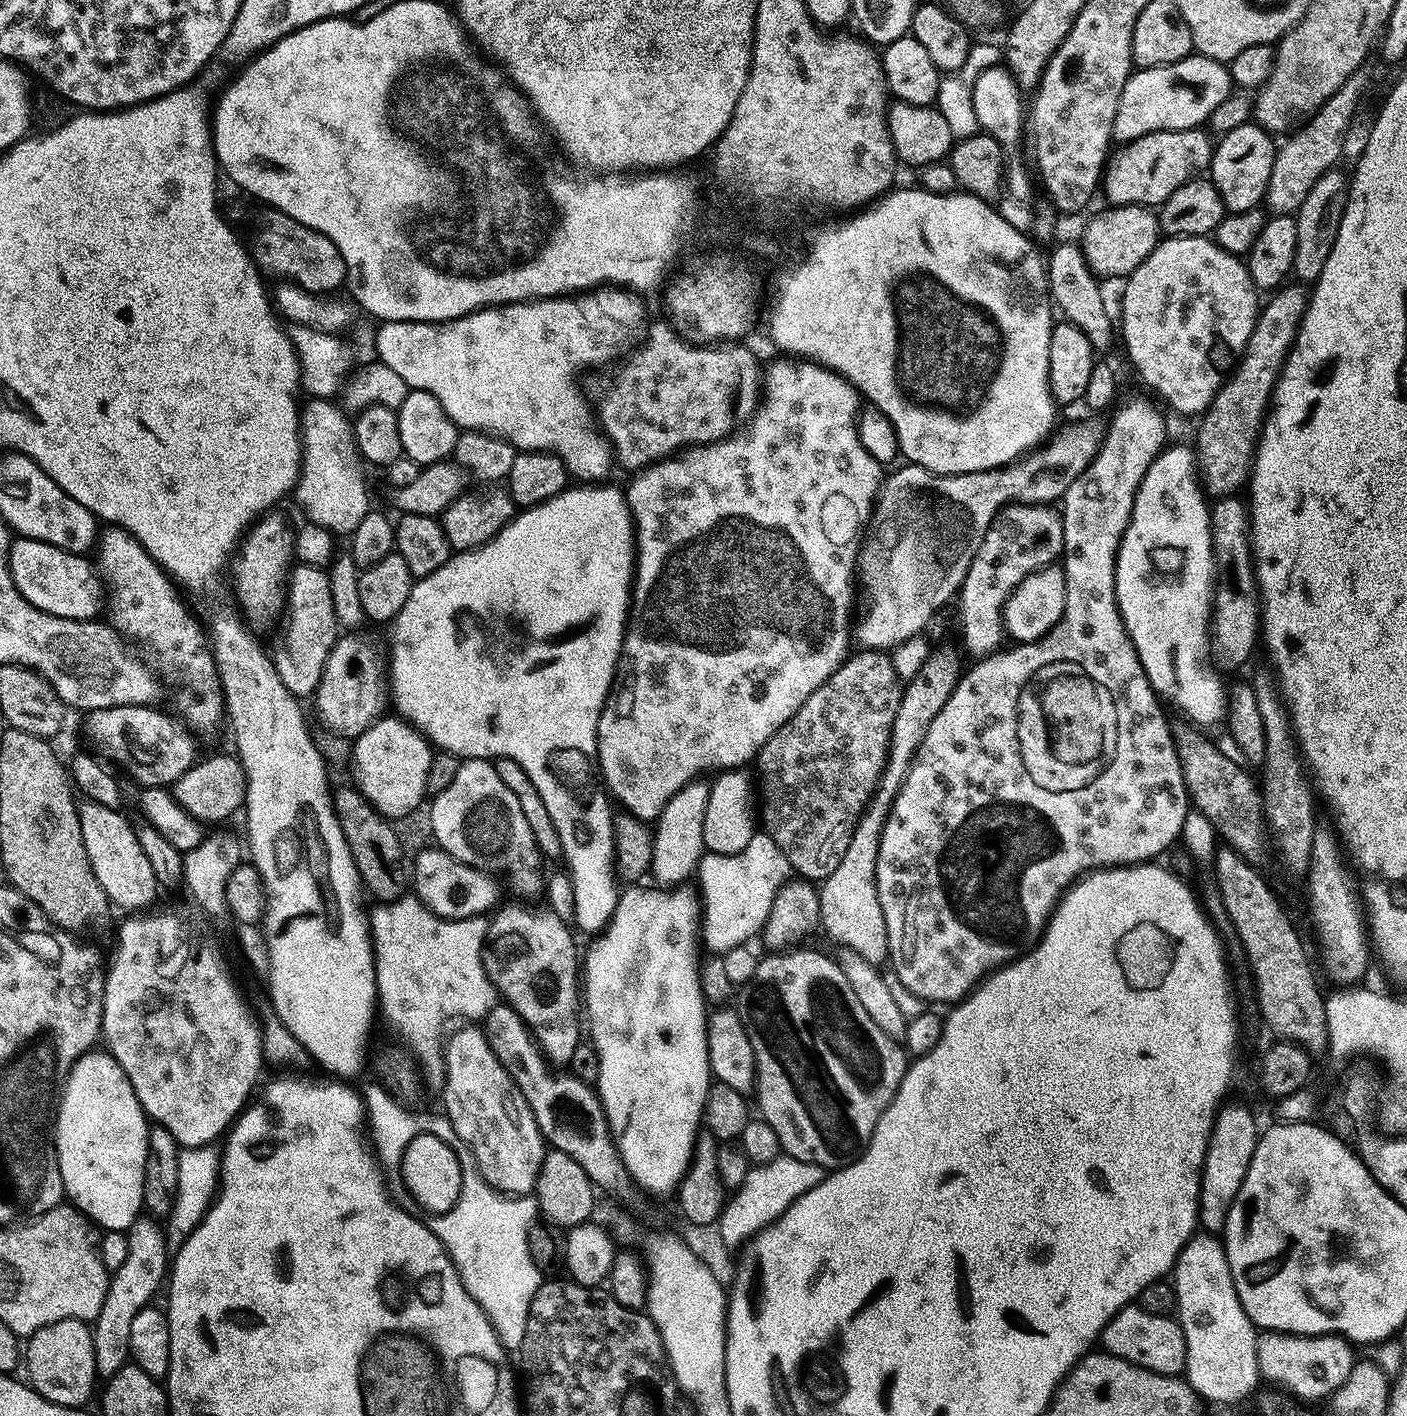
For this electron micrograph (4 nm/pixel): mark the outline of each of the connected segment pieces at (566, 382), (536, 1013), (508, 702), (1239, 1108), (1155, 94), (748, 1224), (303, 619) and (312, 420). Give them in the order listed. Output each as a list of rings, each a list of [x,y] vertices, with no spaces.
[[[601,286],[595,290],[585,290],[579,294],[567,296],[549,296],[539,300],[529,300],[519,304],[501,304],[491,308],[482,308],[472,312],[469,316],[459,316],[456,320],[443,322],[425,322],[423,320],[390,320],[379,325],[380,329],[374,337],[374,352],[379,363],[385,364],[394,370],[408,384],[409,389],[418,392],[429,392],[446,410],[446,414],[456,423],[457,429],[471,430],[474,432],[487,432],[489,436],[497,436],[508,444],[513,444],[517,450],[522,452],[549,452],[558,458],[566,466],[569,477],[578,479],[580,482],[604,482],[611,470],[614,468],[614,453],[612,443],[608,437],[594,423],[594,412],[588,409],[580,388],[576,385],[576,375],[583,368],[592,368],[595,364],[604,364],[612,360],[632,340],[632,335],[640,328],[644,320],[644,304],[639,295],[631,290],[625,290],[620,286]]]
[[[520,902],[501,905],[489,919],[488,933],[483,948],[483,969],[496,988],[501,999],[511,1005],[532,1031],[545,1056],[558,1067],[568,1063],[576,1054],[580,1042],[580,1020],[582,996],[580,993],[580,949],[562,922],[550,910],[528,908]]]
[[[569,486],[563,492],[557,494],[554,498],[545,502],[545,504],[535,504],[533,508],[525,509],[519,514],[512,517],[504,529],[488,544],[482,545],[481,548],[476,548],[473,552],[458,552],[448,559],[444,565],[438,570],[434,570],[434,574],[429,576],[419,577],[412,585],[412,593],[410,598],[406,598],[406,606],[402,606],[402,610],[396,615],[396,619],[391,621],[392,628],[392,656],[386,660],[386,676],[390,681],[390,704],[392,704],[397,713],[403,719],[407,720],[413,728],[417,728],[422,735],[427,736],[429,741],[440,752],[448,752],[452,756],[458,756],[464,760],[491,760],[493,762],[503,758],[518,762],[518,766],[522,766],[522,770],[526,770],[526,774],[530,778],[530,782],[534,782],[534,786],[538,790],[538,794],[542,798],[542,802],[546,802],[546,810],[550,814],[550,822],[554,822],[554,830],[560,839],[560,848],[562,851],[562,860],[568,863],[568,872],[572,875],[572,908],[576,911],[576,924],[584,932],[592,932],[591,934],[599,934],[604,931],[604,927],[608,925],[612,919],[614,910],[616,909],[616,901],[618,899],[618,873],[614,867],[616,859],[616,822],[614,819],[613,801],[610,799],[609,793],[606,791],[603,783],[598,779],[598,761],[596,759],[596,731],[598,730],[598,722],[600,715],[604,709],[604,705],[610,699],[610,693],[614,688],[614,681],[618,676],[620,668],[620,657],[624,650],[624,631],[628,629],[628,617],[630,615],[630,605],[632,603],[632,590],[634,587],[634,573],[636,570],[636,537],[634,535],[634,525],[632,522],[632,512],[628,509],[628,501],[625,493],[620,492],[616,488],[604,488],[608,486]]]
[[[1240,1104],[1221,1105],[1219,1112],[1216,1113],[1215,1124],[1212,1127],[1211,1138],[1208,1139],[1207,1154],[1203,1162],[1203,1170],[1200,1173],[1200,1192],[1199,1192],[1199,1214],[1197,1216],[1201,1229],[1208,1234],[1223,1233],[1227,1214],[1237,1197],[1238,1190],[1241,1189],[1242,1182],[1245,1180],[1246,1171],[1249,1170],[1251,1158],[1254,1150],[1257,1149],[1259,1140],[1260,1126],[1256,1124],[1256,1118],[1251,1110]]]
[[[1199,54],[1166,66],[1133,71],[1120,95],[1112,139],[1127,142],[1142,138],[1148,132],[1181,132],[1201,127],[1207,116],[1214,115],[1227,102],[1231,92],[1234,85],[1227,67],[1219,60]]]
[[[787,1154],[774,1158],[774,1162],[749,1167],[746,1178],[731,1193],[720,1214],[718,1229],[721,1242],[728,1248],[747,1245],[756,1233],[774,1223],[798,1197],[821,1184],[825,1175],[825,1169],[820,1165],[802,1162]]]
[[[297,563],[290,573],[290,612],[288,633],[277,652],[271,653],[278,678],[298,698],[311,697],[320,684],[330,652],[338,639],[336,632],[336,600],[332,597],[332,580],[323,568]]]
[[[307,399],[301,405],[302,457],[299,481],[294,489],[294,497],[304,506],[307,519],[316,525],[330,529],[332,533],[344,536],[351,534],[372,504],[368,492],[363,487],[360,476],[350,476],[348,464],[340,457],[347,456],[347,450],[338,442],[336,420],[331,415],[331,403],[327,399]]]

